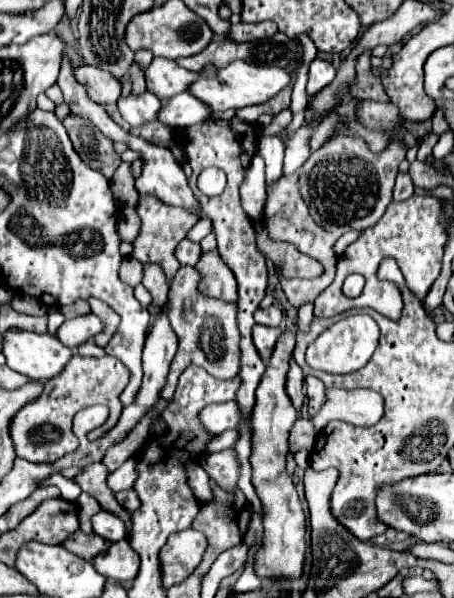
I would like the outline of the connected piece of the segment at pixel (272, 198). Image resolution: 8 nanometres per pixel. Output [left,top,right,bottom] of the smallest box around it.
[263,132,406,308]

